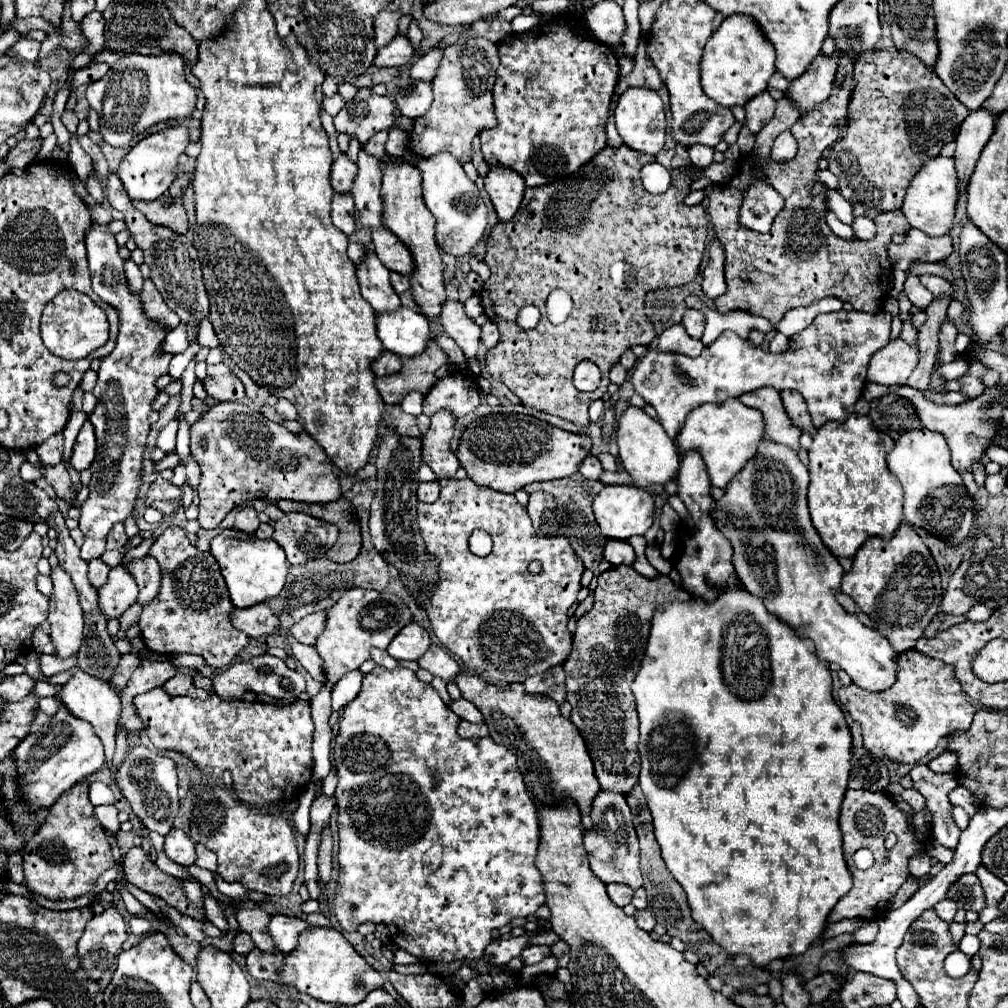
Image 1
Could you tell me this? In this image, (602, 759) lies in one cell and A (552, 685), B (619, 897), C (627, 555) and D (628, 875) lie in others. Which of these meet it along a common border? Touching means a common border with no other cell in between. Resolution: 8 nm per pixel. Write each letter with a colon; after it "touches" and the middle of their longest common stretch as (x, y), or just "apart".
A: touches (565, 682)
B: apart
C: touches (621, 564)
D: touches (613, 791)

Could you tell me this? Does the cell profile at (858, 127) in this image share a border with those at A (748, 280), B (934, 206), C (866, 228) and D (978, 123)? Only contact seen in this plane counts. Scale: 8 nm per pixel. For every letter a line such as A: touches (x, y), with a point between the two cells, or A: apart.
A: touches (850, 98)
B: touches (913, 176)
C: touches (865, 217)
D: touches (960, 125)

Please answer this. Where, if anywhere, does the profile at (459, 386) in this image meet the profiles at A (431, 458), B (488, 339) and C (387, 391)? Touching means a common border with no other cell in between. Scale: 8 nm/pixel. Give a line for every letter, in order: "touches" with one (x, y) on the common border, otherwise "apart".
A: touches (448, 410)
B: apart
C: touches (432, 387)

